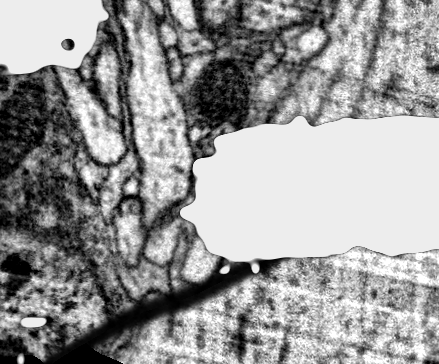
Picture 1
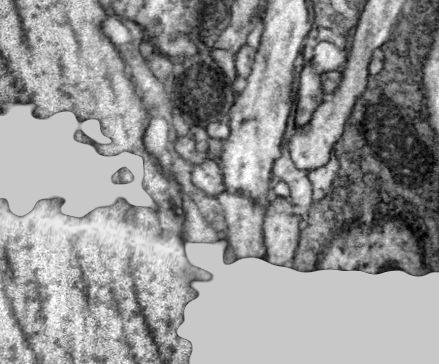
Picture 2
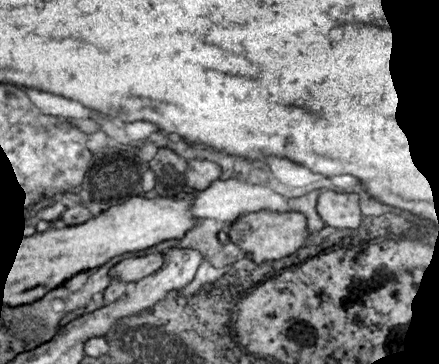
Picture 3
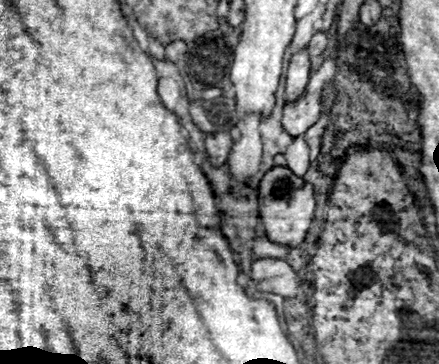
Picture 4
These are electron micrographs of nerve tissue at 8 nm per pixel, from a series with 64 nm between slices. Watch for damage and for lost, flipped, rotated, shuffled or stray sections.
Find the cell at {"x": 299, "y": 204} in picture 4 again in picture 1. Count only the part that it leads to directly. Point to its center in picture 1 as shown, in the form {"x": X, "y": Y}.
{"x": 130, "y": 236}

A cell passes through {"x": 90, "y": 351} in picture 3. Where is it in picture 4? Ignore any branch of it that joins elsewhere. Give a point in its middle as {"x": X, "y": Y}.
{"x": 370, "y": 12}

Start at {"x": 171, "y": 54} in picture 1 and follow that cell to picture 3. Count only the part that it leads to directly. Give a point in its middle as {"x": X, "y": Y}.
{"x": 78, "y": 215}

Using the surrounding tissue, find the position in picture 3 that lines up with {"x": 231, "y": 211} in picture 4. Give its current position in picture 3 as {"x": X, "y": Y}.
{"x": 270, "y": 179}

